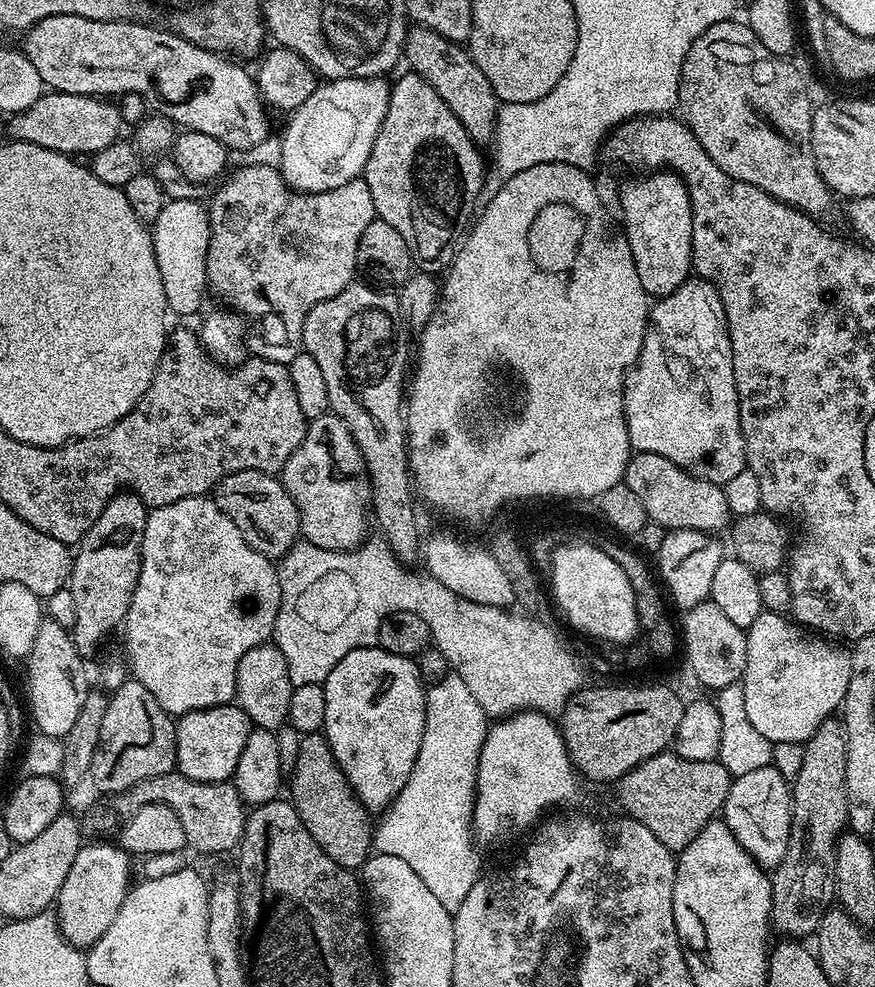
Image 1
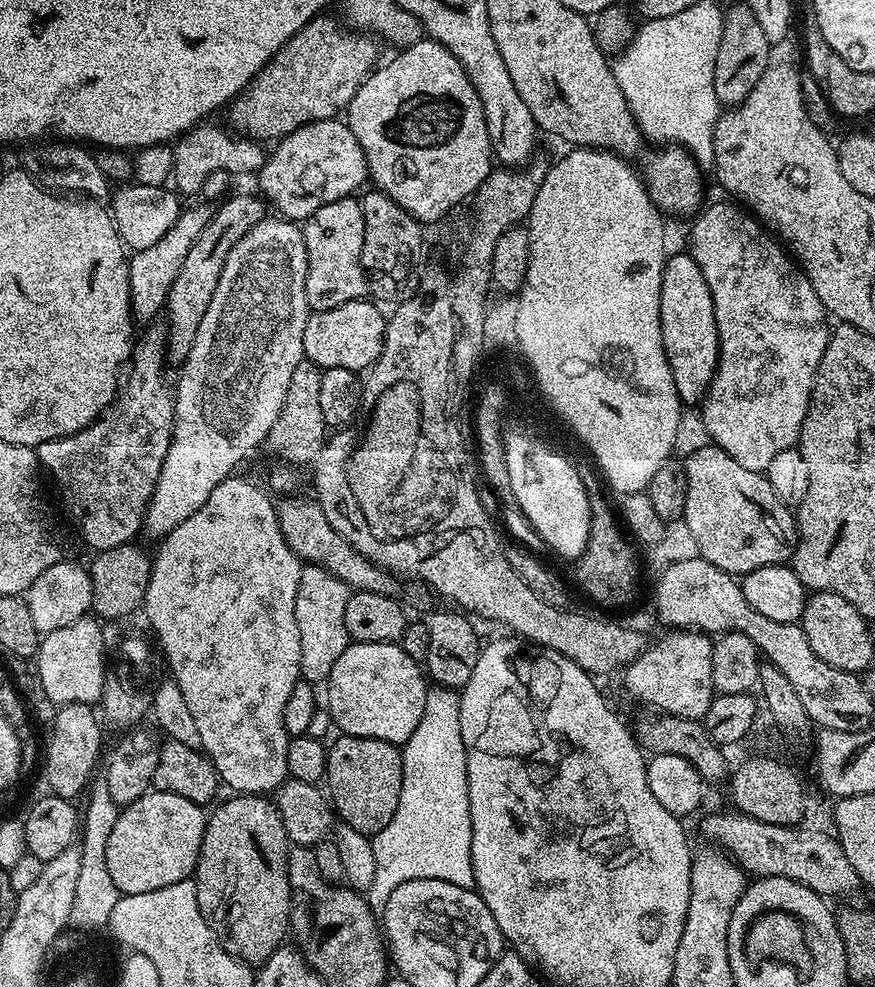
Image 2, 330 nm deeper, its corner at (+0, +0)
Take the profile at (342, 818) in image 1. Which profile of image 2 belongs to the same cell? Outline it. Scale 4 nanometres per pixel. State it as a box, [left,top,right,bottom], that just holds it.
[326,734,403,838]

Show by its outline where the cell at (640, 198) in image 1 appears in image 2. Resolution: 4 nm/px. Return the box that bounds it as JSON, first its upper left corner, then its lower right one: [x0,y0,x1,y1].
[660,254,720,405]

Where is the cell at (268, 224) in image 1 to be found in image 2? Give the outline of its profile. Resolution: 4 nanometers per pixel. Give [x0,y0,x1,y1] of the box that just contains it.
[303,227,369,312]

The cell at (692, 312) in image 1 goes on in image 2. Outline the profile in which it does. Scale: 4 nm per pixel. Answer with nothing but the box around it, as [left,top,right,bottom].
[687,203,830,473]

